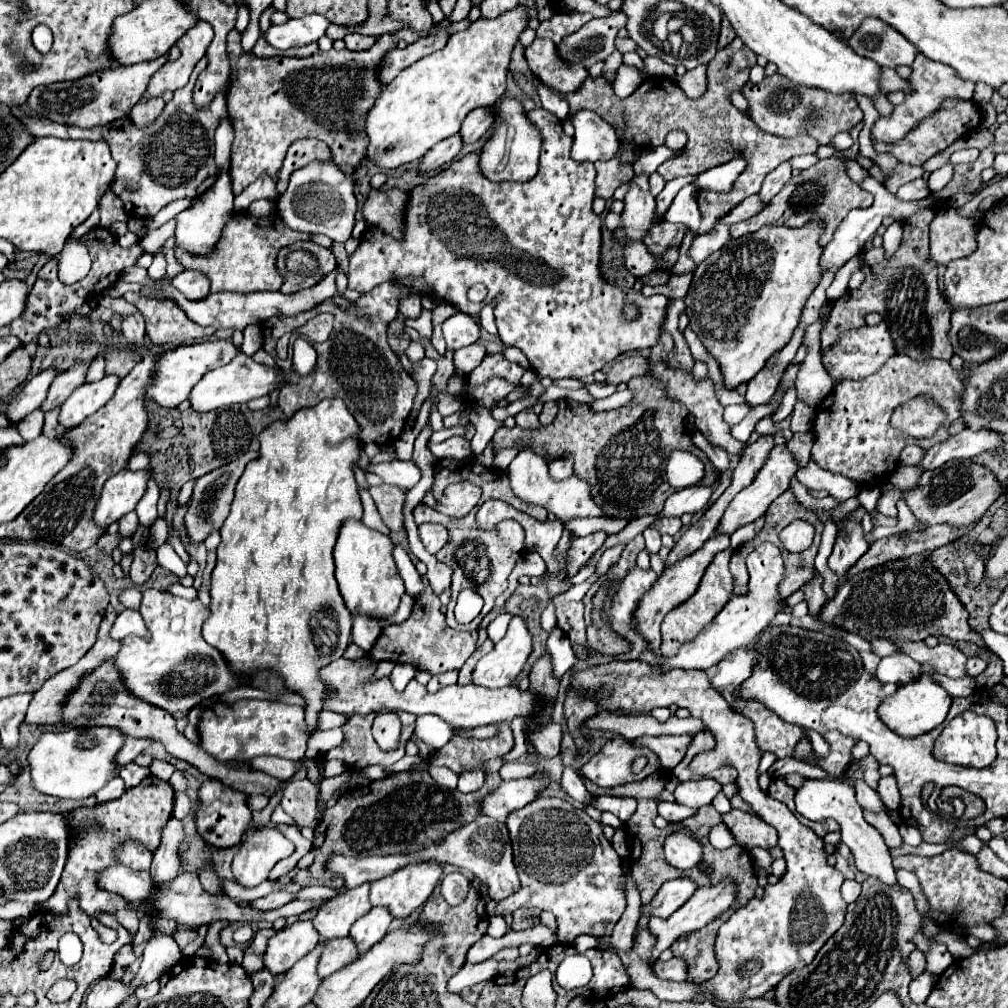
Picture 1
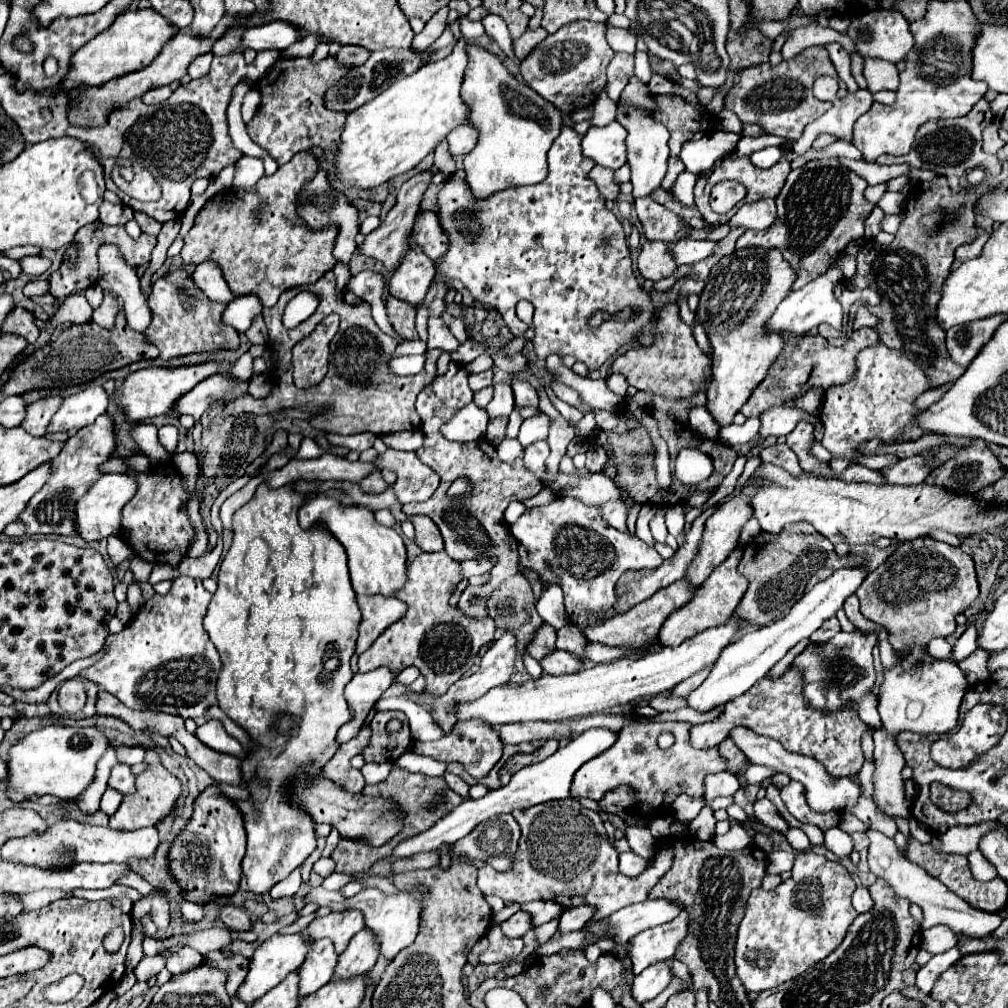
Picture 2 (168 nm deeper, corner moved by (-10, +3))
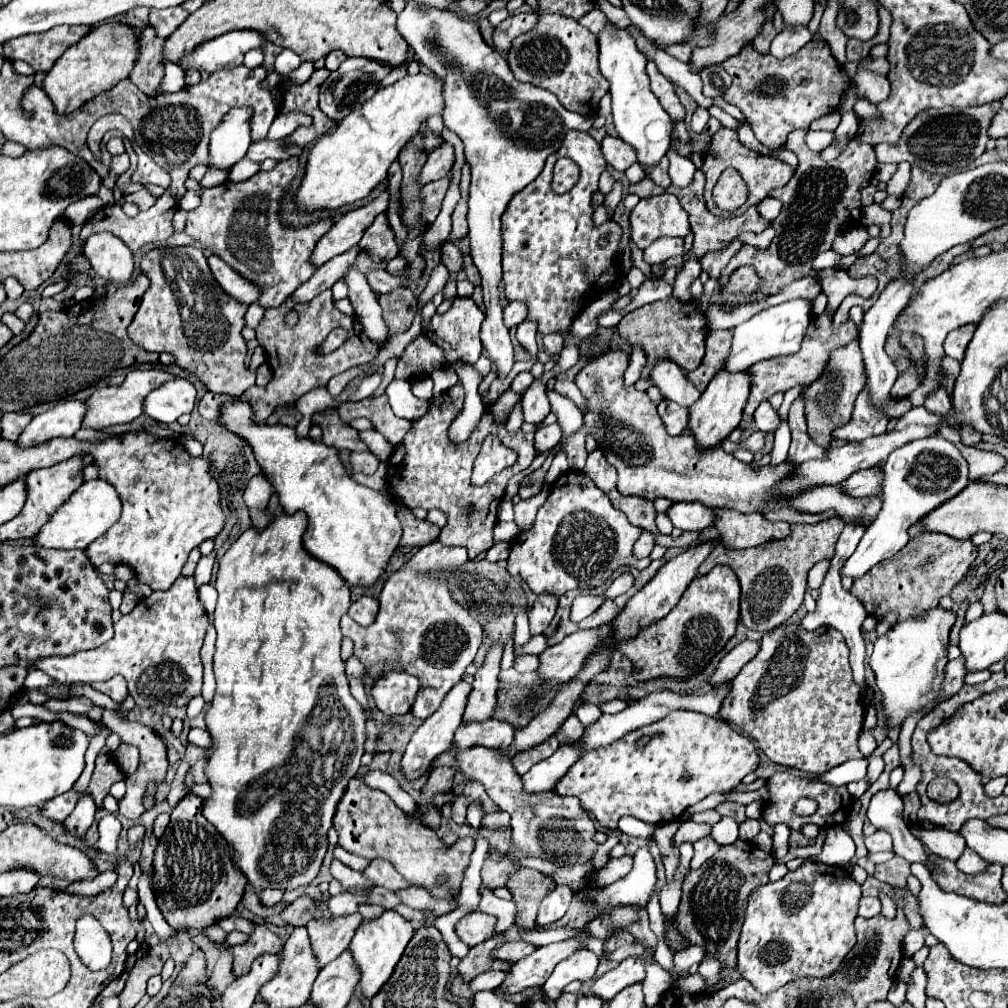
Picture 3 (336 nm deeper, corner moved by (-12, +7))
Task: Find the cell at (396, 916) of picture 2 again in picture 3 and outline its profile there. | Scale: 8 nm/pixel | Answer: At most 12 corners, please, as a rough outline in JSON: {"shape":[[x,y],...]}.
{"shape":[[392,910],[364,920],[350,942],[360,982],[372,1000],[412,936]]}

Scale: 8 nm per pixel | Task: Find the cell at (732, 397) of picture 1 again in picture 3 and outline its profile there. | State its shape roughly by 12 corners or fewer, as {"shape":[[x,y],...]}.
{"shape":[[832,314],[818,316],[800,352],[758,362],[748,370],[754,414],[762,400],[814,382],[828,354],[852,342],[858,326],[838,330]]}

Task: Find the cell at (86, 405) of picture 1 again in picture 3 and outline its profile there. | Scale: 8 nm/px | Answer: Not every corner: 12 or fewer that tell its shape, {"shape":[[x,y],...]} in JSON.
{"shape":[[66,400],[32,418],[16,444],[36,446],[80,430],[86,406]]}

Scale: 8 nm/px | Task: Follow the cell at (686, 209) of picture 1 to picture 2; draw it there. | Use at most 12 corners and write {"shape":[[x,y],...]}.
{"shape":[[724,130],[684,142],[680,160],[696,176],[708,174],[718,154],[730,154],[740,136]]}

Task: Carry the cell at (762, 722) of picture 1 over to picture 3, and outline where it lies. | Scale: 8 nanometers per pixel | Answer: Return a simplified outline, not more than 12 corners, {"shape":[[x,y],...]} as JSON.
{"shape":[[766,632],[720,716],[772,762],[862,758],[844,636]]}

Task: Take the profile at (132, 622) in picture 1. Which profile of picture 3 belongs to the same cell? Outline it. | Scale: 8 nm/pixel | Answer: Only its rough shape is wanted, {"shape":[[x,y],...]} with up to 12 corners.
{"shape":[[30,670],[24,688],[46,688],[54,680],[40,670]]}

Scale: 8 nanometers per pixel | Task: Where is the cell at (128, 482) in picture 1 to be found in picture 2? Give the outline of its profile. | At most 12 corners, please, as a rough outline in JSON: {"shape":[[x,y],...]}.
{"shape":[[104,474],[76,506],[88,542],[120,532],[136,476]]}

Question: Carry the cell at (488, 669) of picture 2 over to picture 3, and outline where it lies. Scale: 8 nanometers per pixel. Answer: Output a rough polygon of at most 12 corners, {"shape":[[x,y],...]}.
{"shape":[[464,680],[412,734],[400,770],[416,780],[448,750],[462,722]]}

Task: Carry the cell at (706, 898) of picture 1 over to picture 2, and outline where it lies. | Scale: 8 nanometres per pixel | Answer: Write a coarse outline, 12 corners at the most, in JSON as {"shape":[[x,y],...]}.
{"shape":[[690,914],[636,934],[630,944],[634,974],[670,960],[686,938]]}

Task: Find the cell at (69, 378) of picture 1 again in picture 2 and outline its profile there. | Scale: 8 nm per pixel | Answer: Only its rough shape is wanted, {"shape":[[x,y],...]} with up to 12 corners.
{"shape":[[46,396],[30,404],[22,428],[44,436],[62,396]]}

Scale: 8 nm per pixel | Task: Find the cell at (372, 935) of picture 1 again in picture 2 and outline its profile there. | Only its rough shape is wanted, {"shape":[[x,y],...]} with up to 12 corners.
{"shape":[[362,928],[340,954],[334,978],[372,970],[374,934]]}

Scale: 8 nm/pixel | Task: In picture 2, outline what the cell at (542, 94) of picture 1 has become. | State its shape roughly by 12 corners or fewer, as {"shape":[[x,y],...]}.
{"shape":[[492,14],[482,18],[488,36],[504,56],[514,58],[512,38],[504,20]]}

